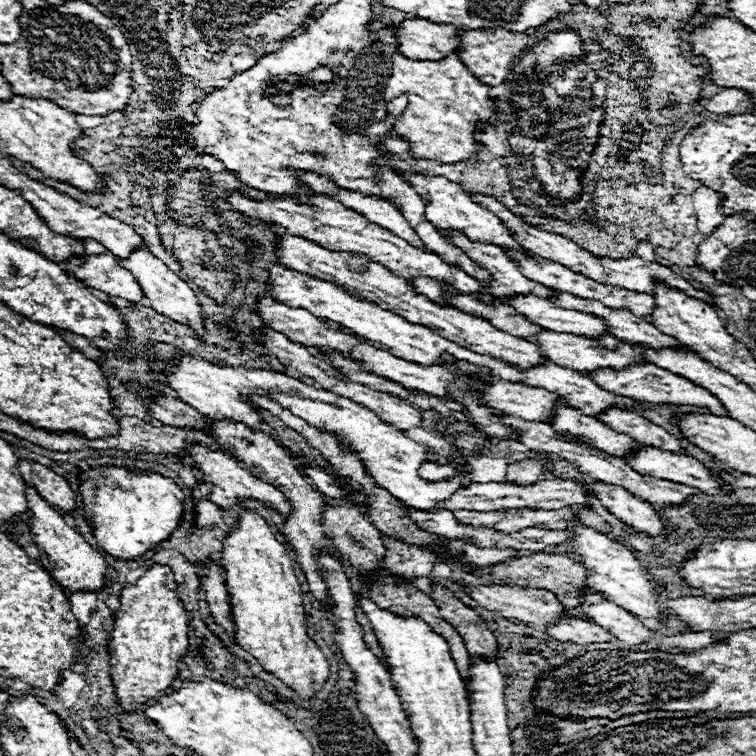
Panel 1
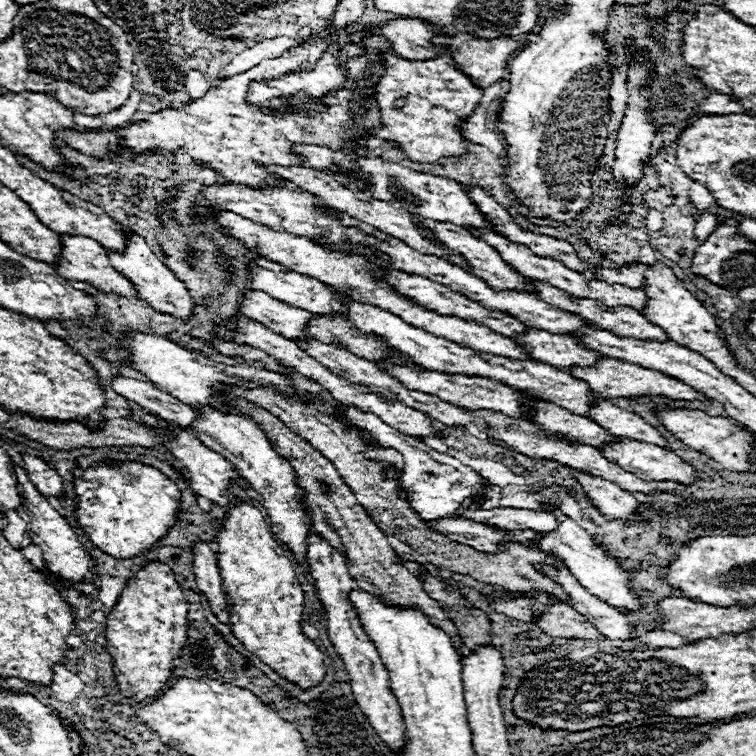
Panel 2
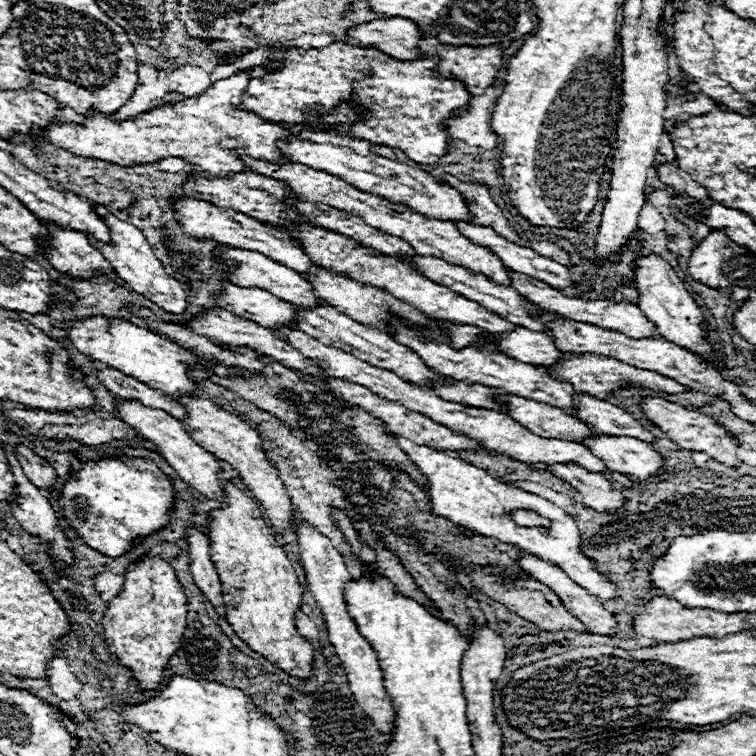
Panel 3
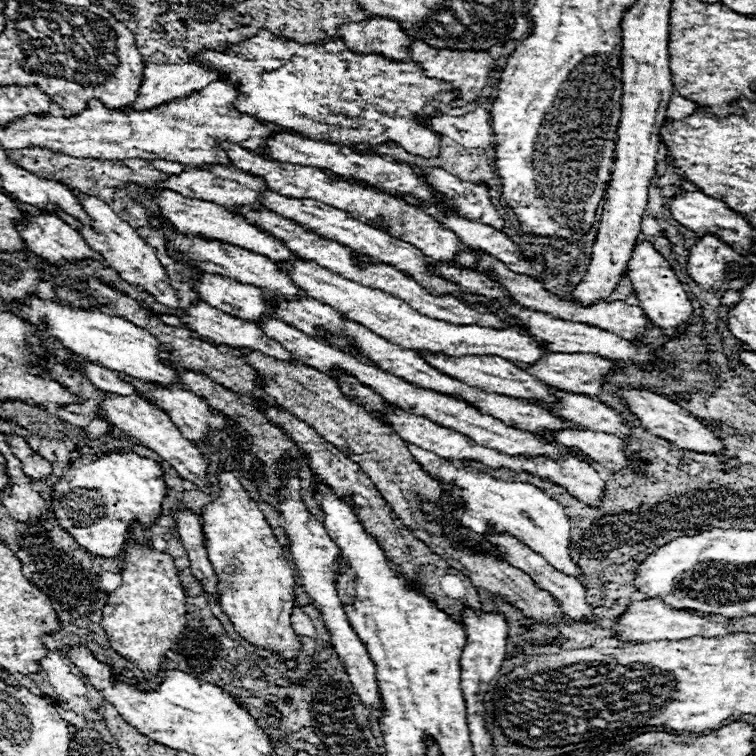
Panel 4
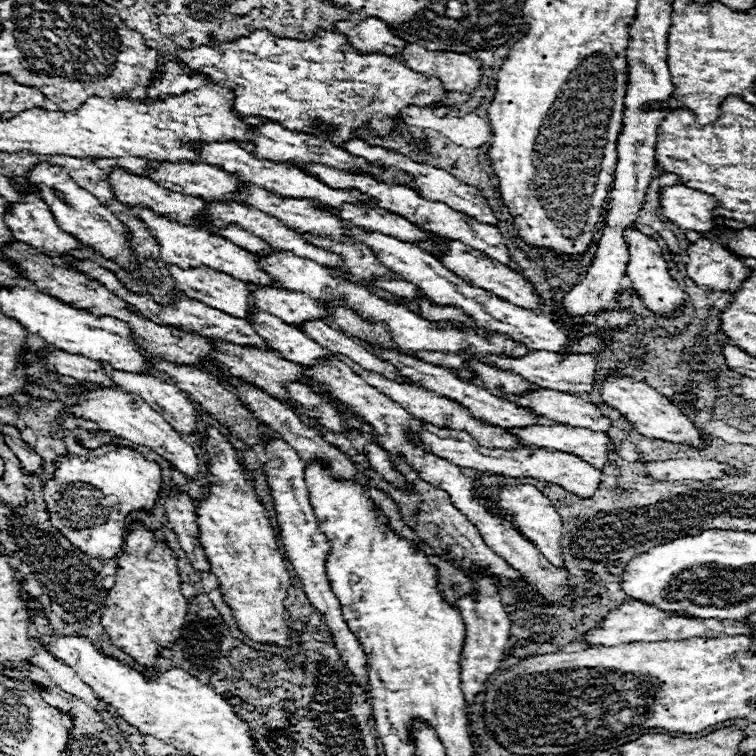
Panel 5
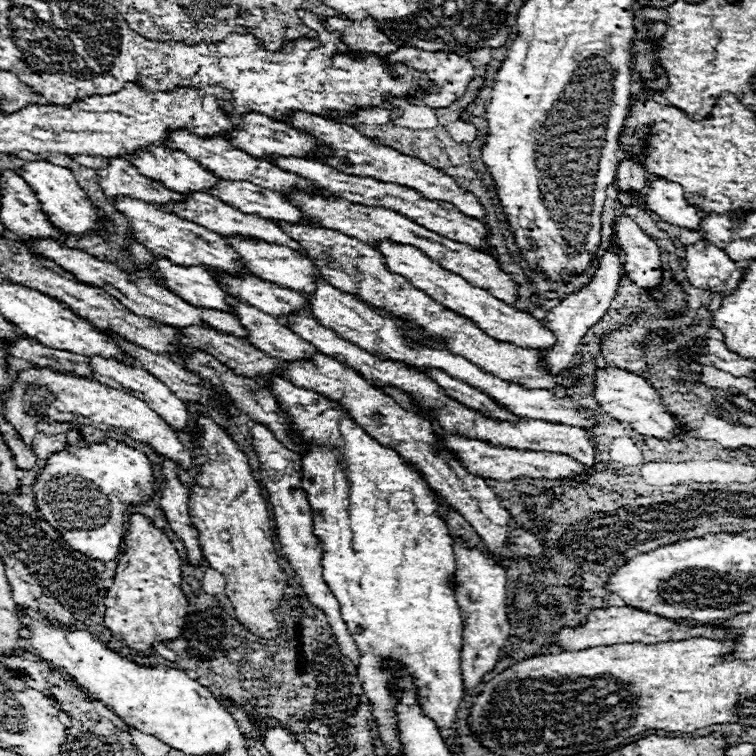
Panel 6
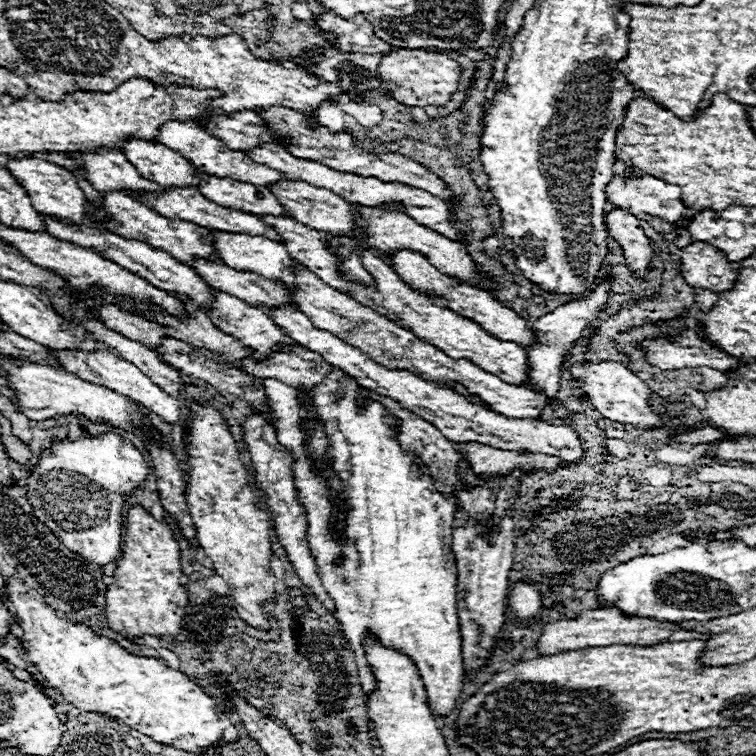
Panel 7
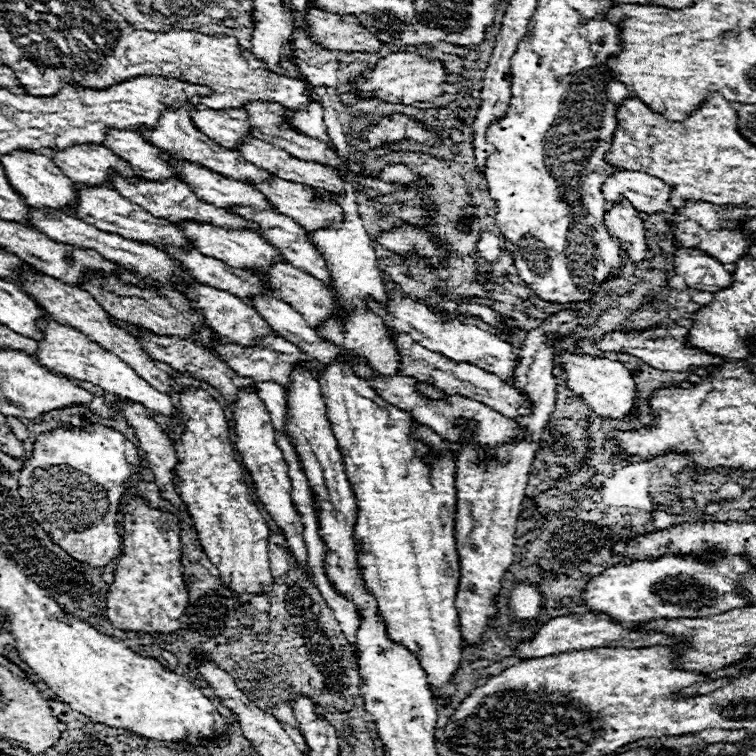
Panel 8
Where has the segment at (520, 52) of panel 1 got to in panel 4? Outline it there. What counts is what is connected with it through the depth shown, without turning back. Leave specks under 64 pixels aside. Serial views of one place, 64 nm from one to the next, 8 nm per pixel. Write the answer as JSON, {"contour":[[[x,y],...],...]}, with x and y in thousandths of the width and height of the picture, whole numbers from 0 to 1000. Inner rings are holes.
{"contour":[[[548,56],[545,58],[545,69],[542,69],[542,79],[553,82],[561,90],[561,98],[569,103],[582,103],[595,108],[606,122],[608,122],[608,132],[622,135],[630,132],[635,127],[635,122],[643,114],[646,98],[653,93],[653,77],[646,69],[624,69],[624,66],[614,66],[614,69],[603,69],[603,66],[587,66],[587,63],[571,63],[561,56]]]}

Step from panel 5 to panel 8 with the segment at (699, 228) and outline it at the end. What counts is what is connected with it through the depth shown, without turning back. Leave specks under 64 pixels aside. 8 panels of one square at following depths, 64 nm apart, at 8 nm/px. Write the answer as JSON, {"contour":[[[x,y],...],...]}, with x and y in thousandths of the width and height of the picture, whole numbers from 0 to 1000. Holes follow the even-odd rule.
{"contour":[[[815,225],[796,246],[796,257],[804,267],[815,267],[828,262],[844,280],[870,283],[884,280],[894,283],[894,272],[886,270],[889,246],[865,235],[854,228],[836,228],[836,225]]]}

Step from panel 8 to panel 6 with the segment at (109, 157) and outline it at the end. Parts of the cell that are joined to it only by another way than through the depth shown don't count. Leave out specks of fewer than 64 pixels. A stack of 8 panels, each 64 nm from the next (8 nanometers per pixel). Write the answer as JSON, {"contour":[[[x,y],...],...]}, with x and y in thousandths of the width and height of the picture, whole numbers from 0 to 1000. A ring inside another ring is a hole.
{"contour":[[[164,206],[148,209],[140,225],[130,225],[130,233],[132,246],[146,265],[153,265],[153,259],[175,259],[209,275],[217,275],[217,270],[225,267],[238,270],[238,265],[246,265],[243,257],[228,254],[214,243],[183,230],[183,225],[175,222]]]}

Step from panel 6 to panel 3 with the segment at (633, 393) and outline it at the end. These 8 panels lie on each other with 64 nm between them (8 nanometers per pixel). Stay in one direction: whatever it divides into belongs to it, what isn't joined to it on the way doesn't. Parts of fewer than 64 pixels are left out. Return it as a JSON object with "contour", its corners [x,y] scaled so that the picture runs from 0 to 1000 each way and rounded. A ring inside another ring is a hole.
{"contour":[[[852,526],[849,542],[852,542],[854,553],[862,561],[868,561],[876,571],[881,571],[886,577],[886,582],[892,582],[899,593],[918,595],[918,598],[931,598],[931,601],[937,601],[939,606],[950,608],[958,616],[979,619],[981,611],[974,603],[974,598],[976,598],[976,582],[974,582],[974,577],[968,571],[963,571],[960,563],[950,561],[947,556],[942,556],[939,550],[926,548],[921,542],[902,540],[902,537],[889,534],[889,532],[881,532],[878,526]]]}

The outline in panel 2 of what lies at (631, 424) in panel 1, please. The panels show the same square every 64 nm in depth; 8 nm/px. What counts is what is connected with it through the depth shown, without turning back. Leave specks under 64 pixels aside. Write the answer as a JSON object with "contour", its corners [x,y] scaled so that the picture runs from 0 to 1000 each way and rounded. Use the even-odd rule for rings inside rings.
{"contour":[[[791,529],[791,534],[778,545],[788,561],[802,566],[804,571],[812,571],[812,577],[833,579],[833,582],[852,582],[857,587],[868,587],[876,593],[884,593],[884,582],[857,558],[852,558],[839,545],[828,545],[817,537],[812,537],[807,529]]]}

